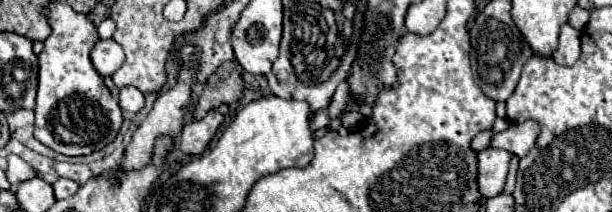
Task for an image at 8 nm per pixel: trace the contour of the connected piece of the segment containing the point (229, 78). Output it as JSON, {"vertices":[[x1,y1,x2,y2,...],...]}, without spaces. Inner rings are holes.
{"vertices":[[224,62,204,84,204,90,194,106,192,120,204,118,210,110,218,108,218,104,232,104,242,96,242,76,236,72,234,62]]}

